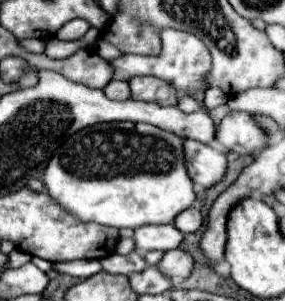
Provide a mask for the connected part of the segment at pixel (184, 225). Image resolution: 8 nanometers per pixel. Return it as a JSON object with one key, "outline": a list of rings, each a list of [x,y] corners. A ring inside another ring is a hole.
{"outline":[[[190,207],[188,211],[182,211],[178,217],[176,217],[176,227],[182,231],[182,233],[196,233],[200,227],[202,227],[204,219],[202,219],[202,213],[194,207]]]}

